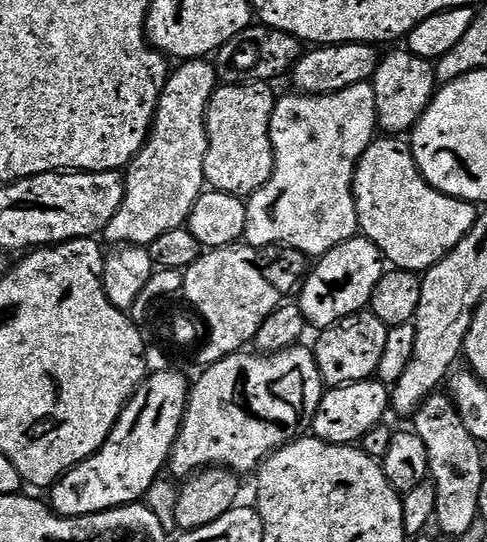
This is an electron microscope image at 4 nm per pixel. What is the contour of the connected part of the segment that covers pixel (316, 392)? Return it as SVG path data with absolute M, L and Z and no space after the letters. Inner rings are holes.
M296 346L294 348L286 348L280 352L273 352L270 354L254 354L250 356L250 351L237 351L232 356L221 358L216 364L206 365L205 370L199 376L199 381L194 381L193 387L189 392L189 401L187 403L187 413L183 419L183 425L179 428L179 437L175 440L175 449L171 451L171 459L169 461L169 472L172 477L183 476L182 478L190 477L192 474L204 468L230 468L236 474L244 474L243 472L254 473L259 465L284 444L291 443L292 440L299 439L314 425L315 415L323 401L323 393L325 385L321 376L321 370L315 361L315 353L310 347Z

